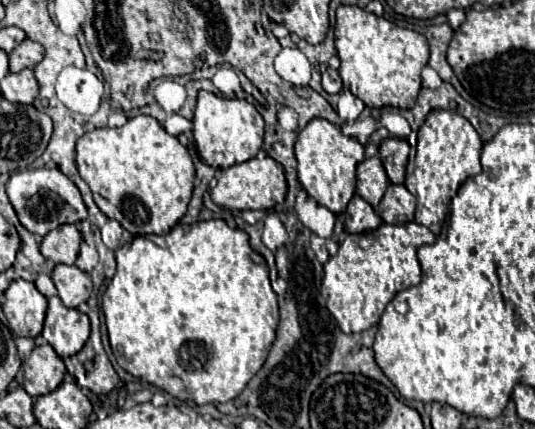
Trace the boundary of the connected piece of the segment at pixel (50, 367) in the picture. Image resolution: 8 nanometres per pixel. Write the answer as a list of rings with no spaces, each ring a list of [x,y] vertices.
[[[44,343],[34,347],[32,355],[24,361],[24,389],[32,397],[46,395],[62,383],[64,373],[64,361],[48,343]]]

